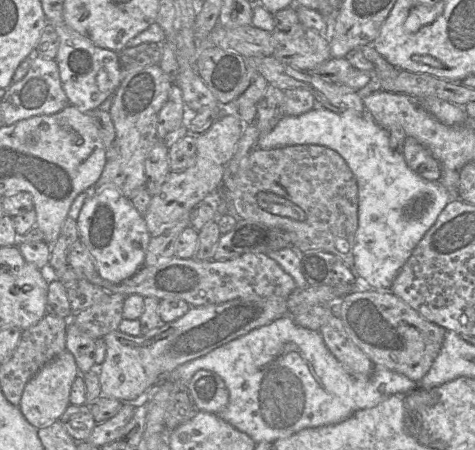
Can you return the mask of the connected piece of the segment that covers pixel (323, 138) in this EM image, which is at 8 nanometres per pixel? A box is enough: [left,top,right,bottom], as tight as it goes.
[258,106,454,290]

